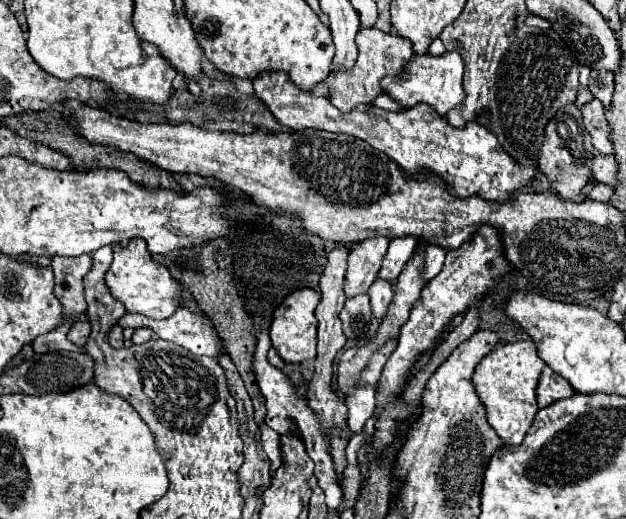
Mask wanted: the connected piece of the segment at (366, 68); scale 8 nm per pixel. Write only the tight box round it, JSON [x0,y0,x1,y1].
[325,29,413,113]

